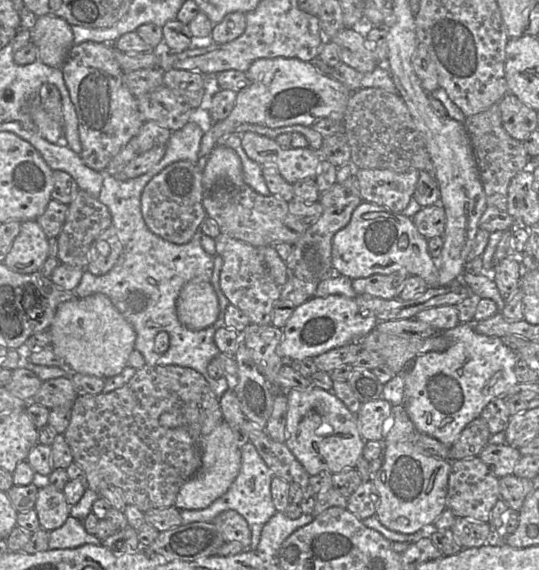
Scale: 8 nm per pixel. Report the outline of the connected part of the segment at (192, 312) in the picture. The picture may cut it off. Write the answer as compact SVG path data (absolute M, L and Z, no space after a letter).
M189 282L176 301L179 321L188 329L199 331L212 326L218 319L220 307L211 282Z

